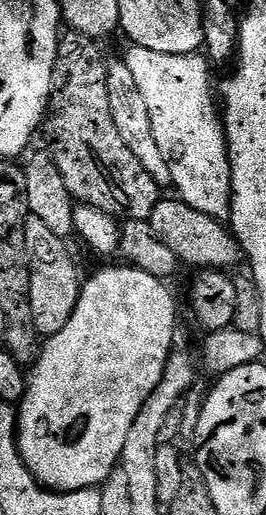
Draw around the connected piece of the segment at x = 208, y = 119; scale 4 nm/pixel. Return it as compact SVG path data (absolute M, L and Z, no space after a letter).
M139 47L129 50L128 54L123 54L122 60L128 65L138 94L146 103L154 143L157 144L162 159L168 164L172 185L180 192L177 193L179 200L185 201L194 211L204 213L207 217L227 218L230 213L228 156L222 134L222 121L214 101L212 106L208 91L209 62L200 55L166 55Z

